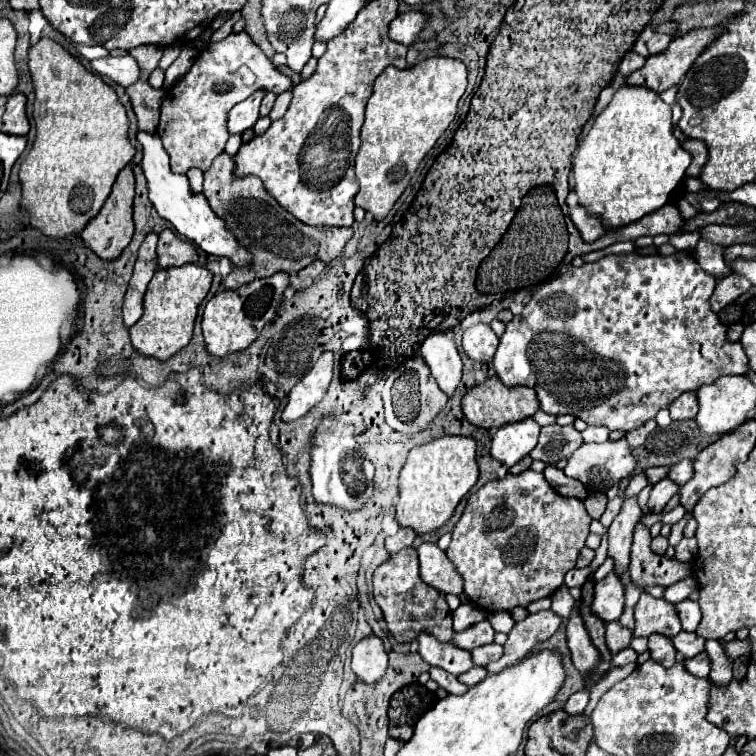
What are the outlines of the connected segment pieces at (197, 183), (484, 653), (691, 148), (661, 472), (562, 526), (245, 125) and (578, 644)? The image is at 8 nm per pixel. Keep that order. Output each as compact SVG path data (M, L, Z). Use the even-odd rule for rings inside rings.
M191 168L188 170L186 176L188 176L188 180L190 180L190 192L192 192L192 194L200 194L200 192L202 192L202 180L204 180L202 170Z
M496 642L472 650L472 660L476 666L486 666L490 662L496 662L500 656L502 656L502 646Z
M684 140L680 142L680 146L692 154L692 162L688 166L688 176L692 178L698 178L700 174L700 168L706 164L706 158L708 158L708 150L706 150L706 144L700 142L700 140Z
M658 466L658 468L646 468L644 474L646 474L646 478L648 478L648 484L656 484L656 482L660 482L662 478L668 476L668 468L664 468L664 466Z
M524 470L516 476L506 474L502 480L492 480L470 496L446 554L462 574L464 594L472 604L520 602L520 606L528 606L534 600L552 596L564 584L566 572L576 566L576 558L584 548L590 522L592 518L578 498L562 498L542 474Z
M264 90L254 92L252 96L248 96L246 100L242 100L240 104L236 104L230 112L228 112L228 134L242 134L244 130L252 128L258 120L258 106L260 100L264 98Z
M578 604L574 608L574 614L568 618L566 638L568 638L568 648L570 648L570 656L572 656L574 666L582 674L588 674L598 664L600 654L596 652L594 644L590 642L590 636L588 636L586 628L584 628L584 620L580 618Z

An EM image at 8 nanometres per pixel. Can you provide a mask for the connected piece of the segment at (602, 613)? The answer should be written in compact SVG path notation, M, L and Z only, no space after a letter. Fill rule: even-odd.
M610 572L602 582L594 586L592 614L596 614L602 622L618 620L624 606L624 582L620 576Z

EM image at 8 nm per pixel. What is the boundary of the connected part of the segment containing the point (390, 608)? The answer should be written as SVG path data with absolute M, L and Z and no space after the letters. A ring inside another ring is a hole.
M404 548L374 572L374 600L380 606L386 622L386 630L398 642L412 642L420 632L432 634L440 642L450 642L454 636L452 614L444 600L444 594L422 582L418 576L418 556L414 548Z

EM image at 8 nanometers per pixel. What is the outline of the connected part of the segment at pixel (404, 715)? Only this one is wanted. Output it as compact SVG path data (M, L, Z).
M410 684L396 692L390 700L388 720L390 720L390 738L398 742L406 742L412 732L416 720L436 704L436 694L428 692L422 684Z

